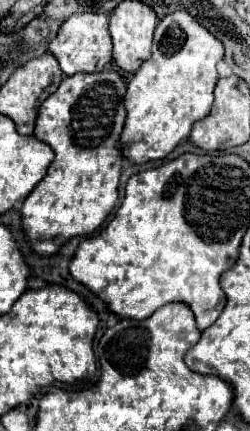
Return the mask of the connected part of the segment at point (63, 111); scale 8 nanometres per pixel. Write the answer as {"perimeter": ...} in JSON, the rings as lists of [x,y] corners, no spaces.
{"perimeter":[[[106,69],[98,75],[64,77],[60,87],[40,105],[34,137],[52,147],[54,161],[46,177],[20,207],[20,225],[36,255],[56,255],[68,239],[96,231],[114,209],[124,161],[118,151],[118,139],[126,119],[124,95],[124,79]]]}

